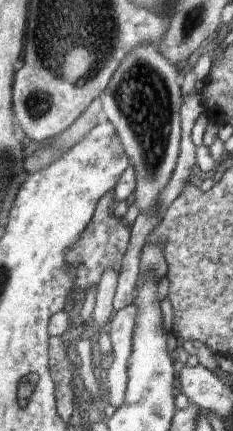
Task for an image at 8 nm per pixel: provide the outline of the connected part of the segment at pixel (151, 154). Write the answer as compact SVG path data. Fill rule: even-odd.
M143 43L130 50L130 53L126 54L126 57L120 62L118 69L112 74L108 86L100 95L102 109L106 113L108 121L114 126L136 176L137 186L130 202L136 206L139 214L157 212L159 195L170 183L177 166L182 135L181 109L183 98L181 84L178 84L177 66L171 64L157 48L152 43Z

